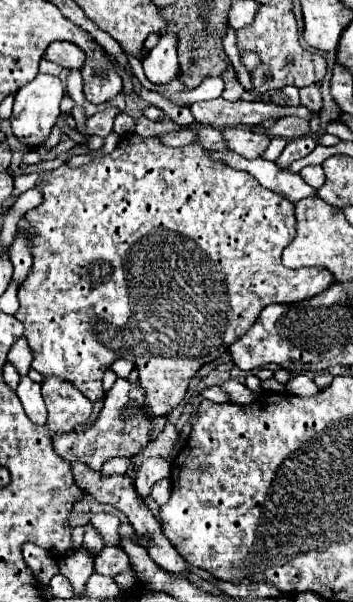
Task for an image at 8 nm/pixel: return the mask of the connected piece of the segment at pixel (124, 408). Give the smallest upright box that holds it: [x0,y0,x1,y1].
[16,133,334,575]

